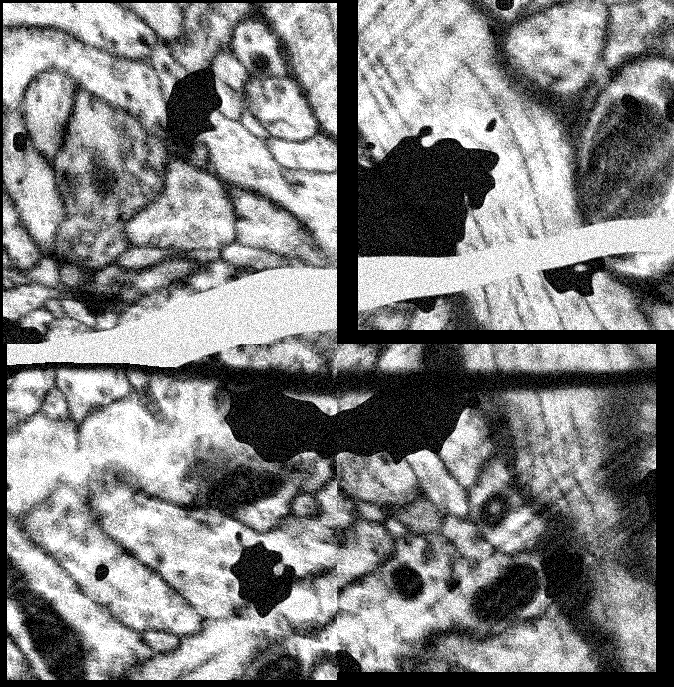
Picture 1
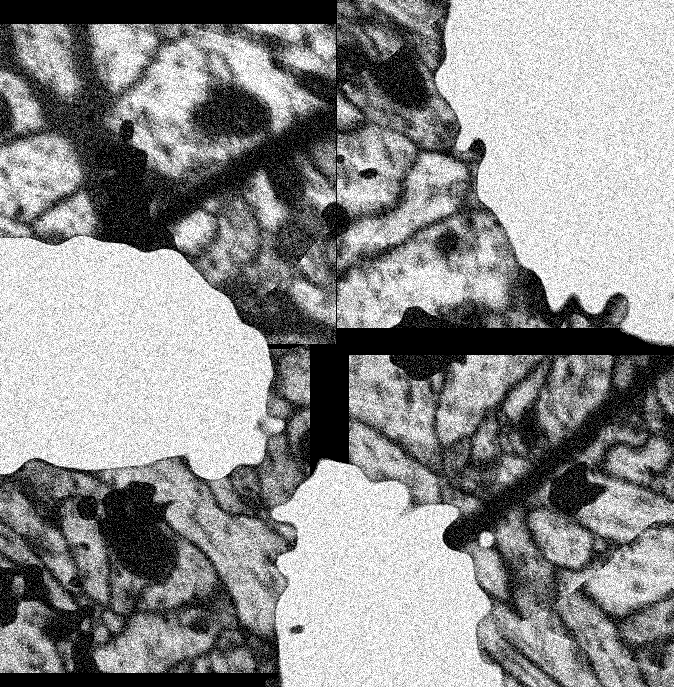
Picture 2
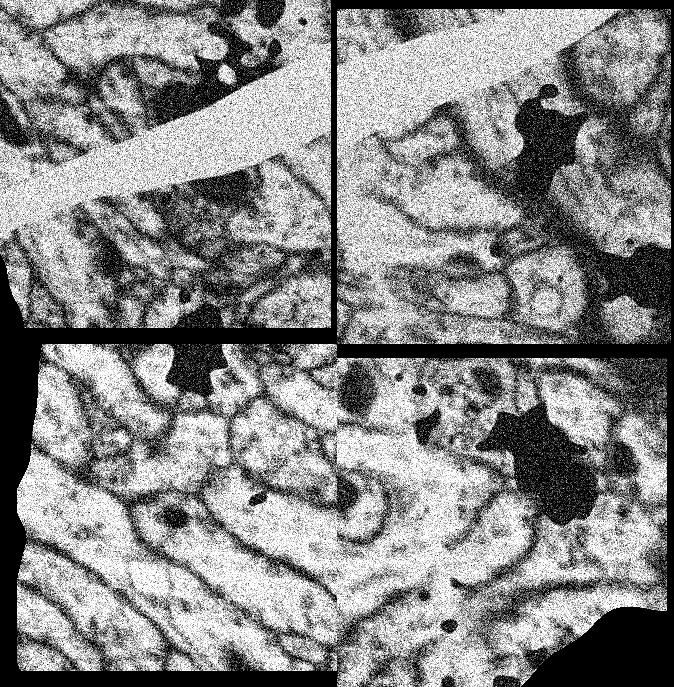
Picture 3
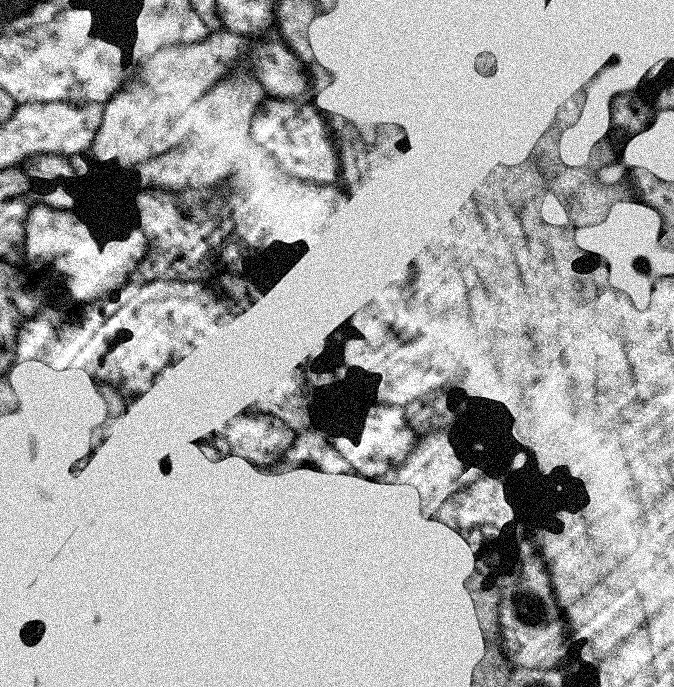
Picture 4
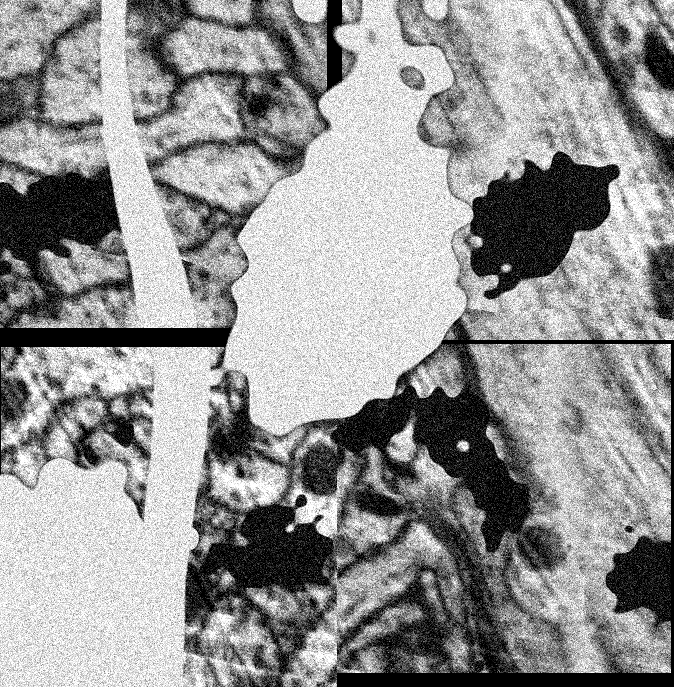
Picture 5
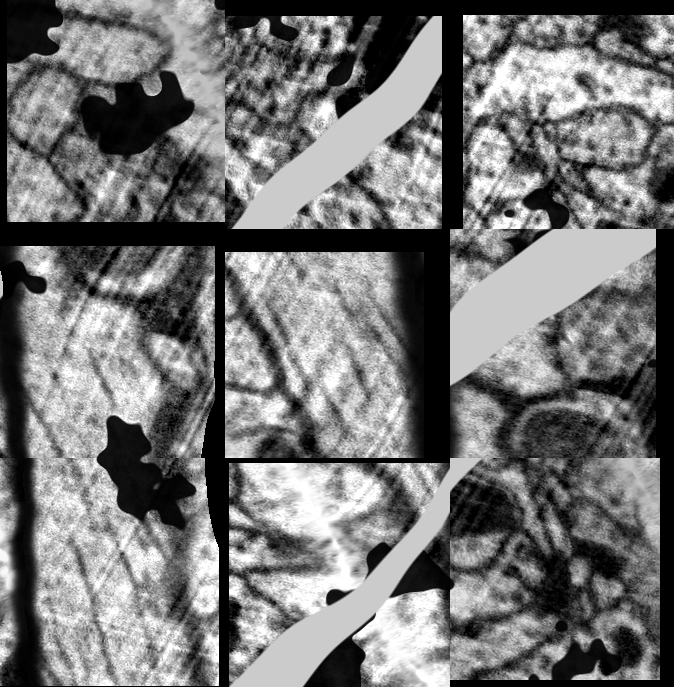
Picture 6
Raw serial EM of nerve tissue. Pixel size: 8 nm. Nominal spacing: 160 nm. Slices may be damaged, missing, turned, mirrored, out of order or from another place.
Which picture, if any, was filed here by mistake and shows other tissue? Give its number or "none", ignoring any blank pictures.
none

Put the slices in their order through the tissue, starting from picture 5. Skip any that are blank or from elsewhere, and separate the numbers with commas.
5, 4, 6, 1, 3, 2

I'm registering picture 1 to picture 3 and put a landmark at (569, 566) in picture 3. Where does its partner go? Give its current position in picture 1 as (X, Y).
(443, 592)

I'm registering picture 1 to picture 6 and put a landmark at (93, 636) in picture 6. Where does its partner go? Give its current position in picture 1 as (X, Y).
(601, 585)

